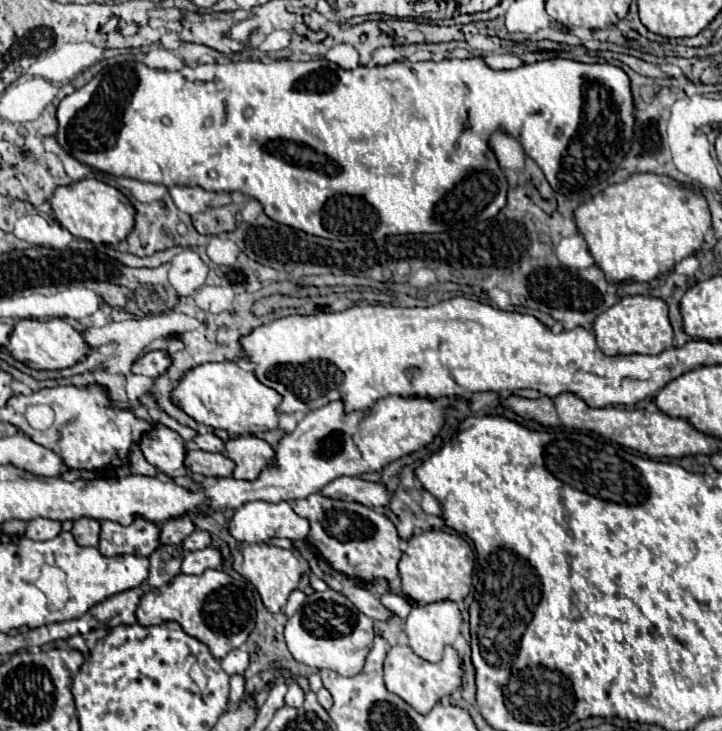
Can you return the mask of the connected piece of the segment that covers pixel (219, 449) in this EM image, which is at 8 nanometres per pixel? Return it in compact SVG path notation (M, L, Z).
M203 431L203 433L199 433L193 441L197 443L199 449L209 451L209 453L223 453L223 451L225 451L223 441L221 441L217 435L213 435L211 431Z

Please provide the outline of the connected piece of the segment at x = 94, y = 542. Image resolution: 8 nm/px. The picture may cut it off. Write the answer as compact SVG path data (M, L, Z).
M77 519L73 523L71 533L75 535L79 545L89 545L97 547L99 545L99 533L101 533L101 523L95 519Z

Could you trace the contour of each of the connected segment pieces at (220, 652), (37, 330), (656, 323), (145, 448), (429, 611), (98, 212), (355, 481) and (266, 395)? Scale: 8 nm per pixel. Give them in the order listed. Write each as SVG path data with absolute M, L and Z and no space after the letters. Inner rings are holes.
M217 569L203 571L201 575L179 573L161 589L149 589L137 607L137 621L143 627L161 625L165 621L177 621L187 635L205 643L215 659L223 659L227 653L247 641L255 625L253 617L255 609L251 597L243 595L235 587L231 575Z
M19 319L13 327L13 333L9 335L9 343L5 345L5 351L31 369L65 369L83 361L89 349L81 333L75 331L63 319L49 319L49 321Z
M627 295L607 311L603 311L593 325L597 345L605 355L621 353L643 353L657 355L673 345L673 327L669 321L667 303L659 297L649 295Z
M155 425L151 431L141 435L139 447L145 459L159 471L173 477L185 475L185 467L183 467L185 443L175 431L163 425Z
M441 601L441 603L429 603L429 605L413 605L405 631L409 635L409 647L423 657L425 661L437 663L443 655L443 649L447 645L453 645L457 635L461 633L461 611L453 601Z
M81 179L77 183L57 187L53 197L49 199L51 209L55 213L55 219L61 227L65 227L71 235L91 241L91 243L109 243L117 245L123 241L129 231L133 229L133 205L131 201L115 187L97 181L97 179Z
M337 477L321 491L323 497L341 499L341 501L355 501L365 507L377 507L389 503L389 493L381 483L369 483L359 477Z
M233 361L203 363L191 367L171 391L173 403L197 423L213 429L225 429L231 435L249 435L277 427L277 405L281 395L257 381L257 377Z

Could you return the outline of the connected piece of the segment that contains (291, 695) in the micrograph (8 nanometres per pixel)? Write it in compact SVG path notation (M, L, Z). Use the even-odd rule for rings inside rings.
M295 681L289 685L289 691L285 695L285 703L289 707L301 707L303 705L303 691L301 691L301 687Z

